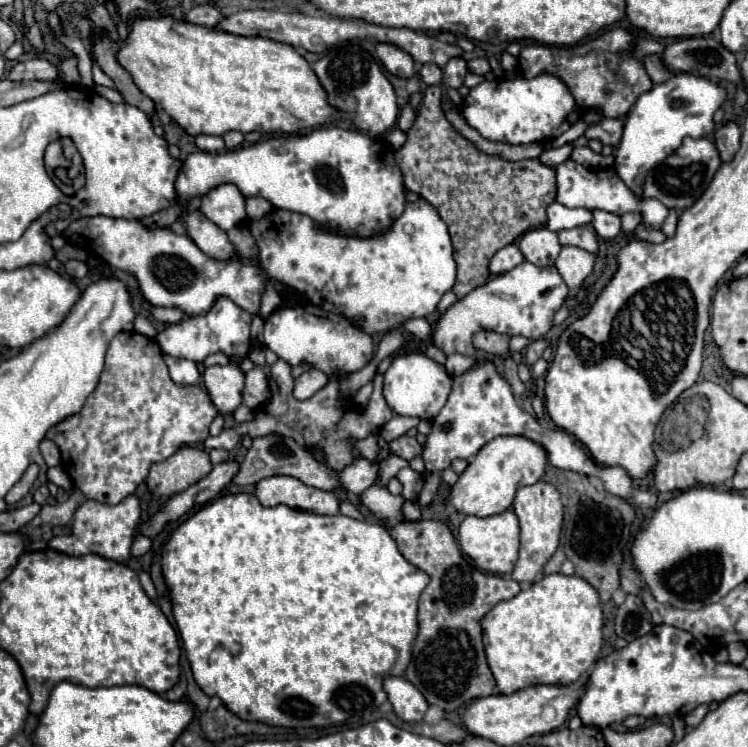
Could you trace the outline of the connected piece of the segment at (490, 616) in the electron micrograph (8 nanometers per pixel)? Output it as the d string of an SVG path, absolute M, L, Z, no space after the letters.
M549 574L517 596L495 604L481 620L489 668L501 694L533 684L575 684L595 666L603 646L603 610L597 590L581 576Z

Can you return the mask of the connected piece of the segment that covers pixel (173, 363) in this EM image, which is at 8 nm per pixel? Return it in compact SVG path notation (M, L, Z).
M163 354L165 364L169 366L169 374L177 384L197 384L199 382L199 370L197 364L185 358L175 358L169 354Z

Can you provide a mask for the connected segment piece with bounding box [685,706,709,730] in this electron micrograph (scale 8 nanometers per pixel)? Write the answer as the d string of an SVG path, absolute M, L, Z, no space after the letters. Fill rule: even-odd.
M697 706L693 712L689 712L689 714L685 716L685 726L687 726L687 730L695 728L695 726L705 718L707 712L709 712L709 706Z

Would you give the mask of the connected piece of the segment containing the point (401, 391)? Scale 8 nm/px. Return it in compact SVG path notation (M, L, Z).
M405 354L397 356L389 370L385 372L385 400L399 416L415 416L421 420L431 420L439 414L451 394L453 380L443 364L423 356L423 354Z

